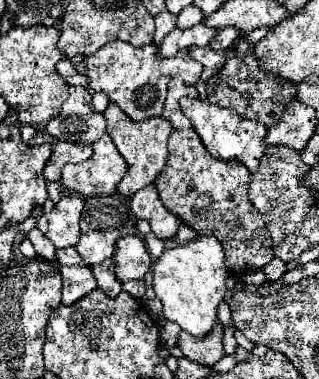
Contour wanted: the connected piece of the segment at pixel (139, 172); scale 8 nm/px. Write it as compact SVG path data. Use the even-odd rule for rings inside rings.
M116 103L108 105L108 109L104 111L104 117L108 121L108 129L106 129L108 135L112 137L114 145L118 147L118 151L122 153L122 157L128 163L128 173L120 181L118 193L130 197L136 191L140 191L142 187L154 183L156 177L160 175L160 171L166 163L166 157L168 157L166 143L168 143L168 137L172 133L172 123L168 123L162 117L150 117L144 121L130 121L130 117Z

